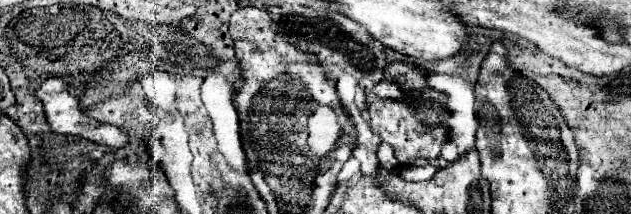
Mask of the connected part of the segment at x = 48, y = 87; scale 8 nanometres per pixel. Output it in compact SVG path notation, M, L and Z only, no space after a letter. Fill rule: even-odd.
M49 78L41 84L41 88L37 90L37 98L43 102L43 108L45 108L45 114L47 114L47 122L51 126L53 132L57 134L73 134L73 136L81 136L89 142L95 142L95 144L105 144L109 148L125 148L129 144L129 136L125 130L117 128L117 126L111 126L111 124L101 124L93 118L89 118L81 106L79 106L79 100L75 96L69 94L67 90L67 84L61 80L61 78Z

